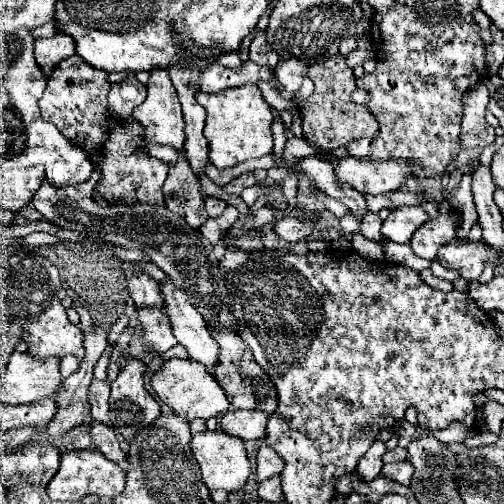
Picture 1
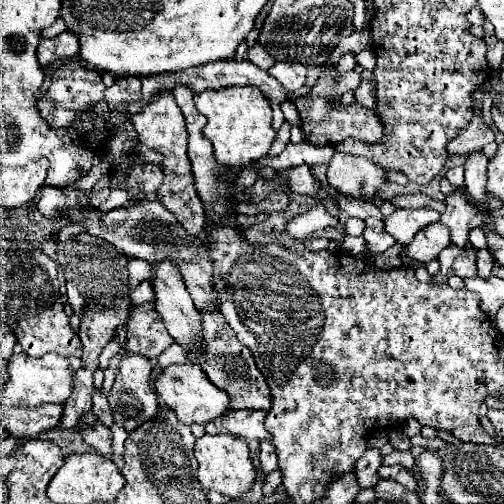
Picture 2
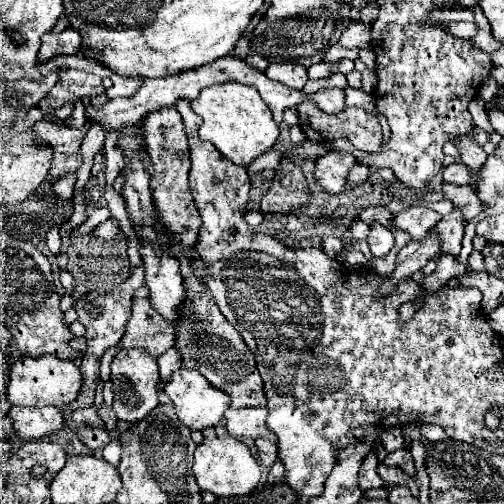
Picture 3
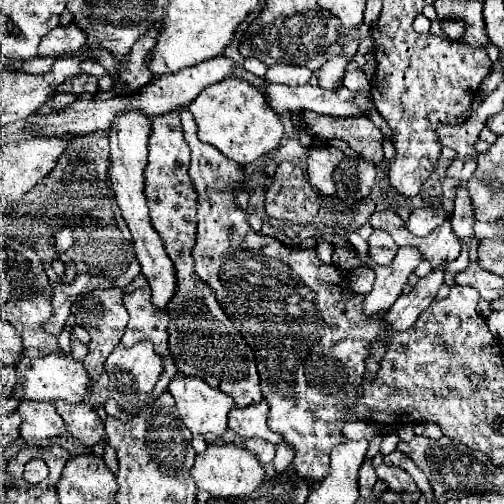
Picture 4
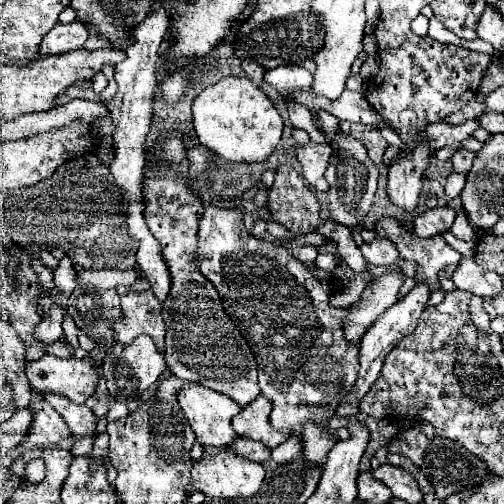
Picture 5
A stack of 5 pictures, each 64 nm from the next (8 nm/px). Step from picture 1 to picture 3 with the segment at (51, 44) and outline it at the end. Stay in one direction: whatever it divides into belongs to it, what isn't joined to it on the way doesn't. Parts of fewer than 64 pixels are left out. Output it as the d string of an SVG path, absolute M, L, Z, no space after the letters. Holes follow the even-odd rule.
M66 28L60 34L44 34L42 46L40 46L40 52L38 52L38 60L48 62L54 56L78 54L80 46L82 46L80 34L74 28Z

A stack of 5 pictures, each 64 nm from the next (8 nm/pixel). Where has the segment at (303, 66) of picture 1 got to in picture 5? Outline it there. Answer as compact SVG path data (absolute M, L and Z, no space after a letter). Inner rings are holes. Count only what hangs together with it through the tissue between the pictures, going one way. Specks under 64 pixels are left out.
M278 66L264 74L264 80L272 84L280 94L288 96L290 90L310 86L312 84L312 72L308 72L302 66Z

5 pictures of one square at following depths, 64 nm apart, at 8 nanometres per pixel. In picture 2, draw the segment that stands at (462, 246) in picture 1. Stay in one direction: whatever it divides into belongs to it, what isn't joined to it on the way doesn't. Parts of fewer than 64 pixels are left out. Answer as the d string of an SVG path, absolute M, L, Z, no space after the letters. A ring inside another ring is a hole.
M450 244L446 248L446 252L440 252L438 260L440 260L442 278L434 280L436 284L442 284L444 278L448 278L448 276L460 276L464 280L464 278L472 278L478 274L476 248L474 246L458 248L456 244Z

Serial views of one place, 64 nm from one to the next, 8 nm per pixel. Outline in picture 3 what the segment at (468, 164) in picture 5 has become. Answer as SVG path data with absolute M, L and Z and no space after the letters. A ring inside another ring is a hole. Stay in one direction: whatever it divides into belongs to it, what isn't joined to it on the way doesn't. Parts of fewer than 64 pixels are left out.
M450 164L450 166L446 166L442 176L444 176L444 180L454 182L454 184L468 184L468 180L470 180L468 168L464 164Z

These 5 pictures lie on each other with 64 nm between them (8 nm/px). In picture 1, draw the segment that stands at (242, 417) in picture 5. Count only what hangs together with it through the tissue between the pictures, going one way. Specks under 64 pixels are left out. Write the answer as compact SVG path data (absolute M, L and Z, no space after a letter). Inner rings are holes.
M228 410L220 416L220 428L244 442L254 442L264 438L268 414L260 410Z

